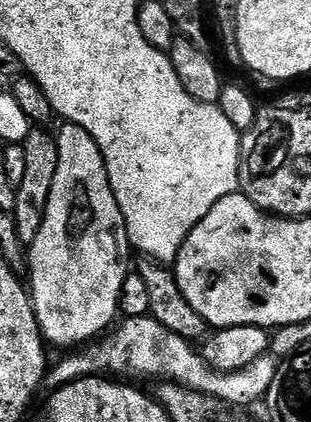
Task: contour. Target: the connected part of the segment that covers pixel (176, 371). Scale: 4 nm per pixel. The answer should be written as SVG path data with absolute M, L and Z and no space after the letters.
M126 318L123 323L122 327L119 325L109 335L110 342L95 341L89 348L67 353L70 355L60 359L55 366L53 363L49 367L45 385L50 386L51 391L56 391L61 386L72 384L77 378L106 376L111 370L114 374L135 374L138 378L174 382L189 390L204 392L225 405L227 402L230 406L250 406L269 395L270 386L278 375L280 362L273 356L252 360L252 364L239 370L216 370L206 363L197 349L190 347L193 346L191 339L176 336L176 332L168 332L168 328L164 328L164 324L160 324L155 318Z

